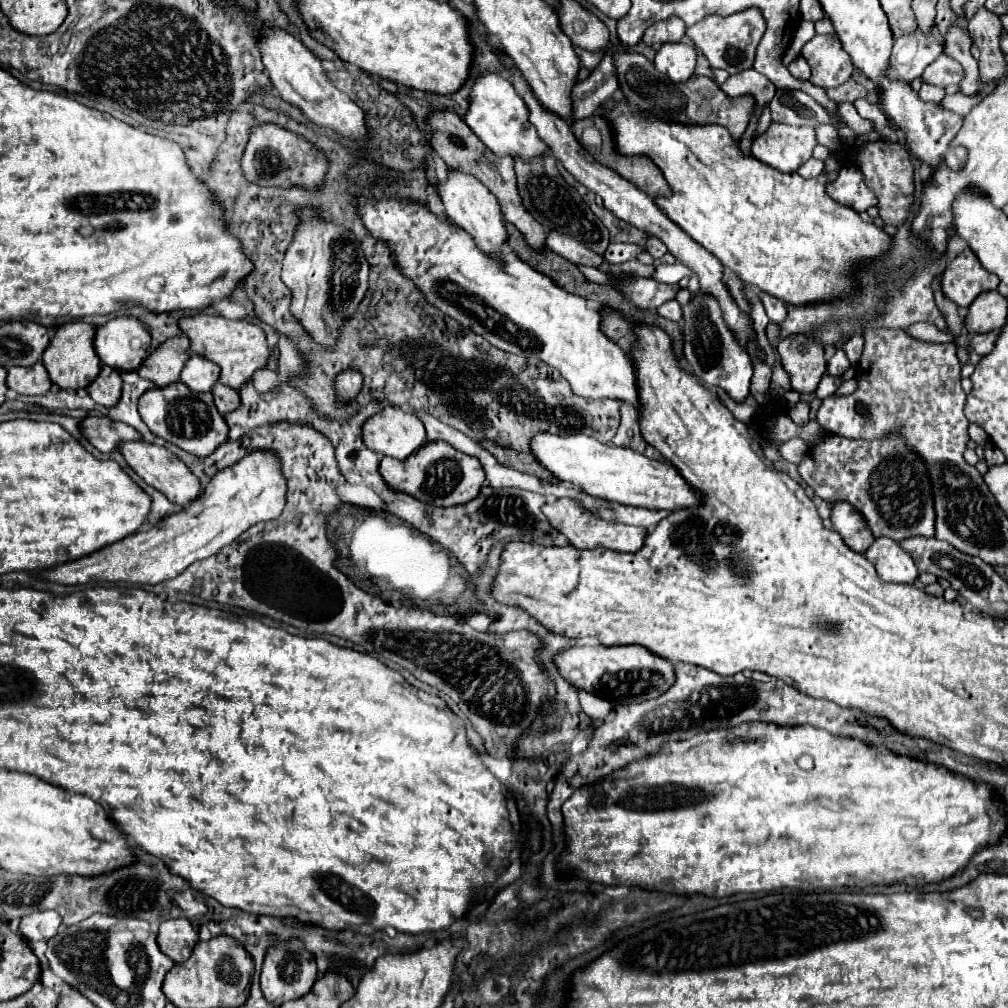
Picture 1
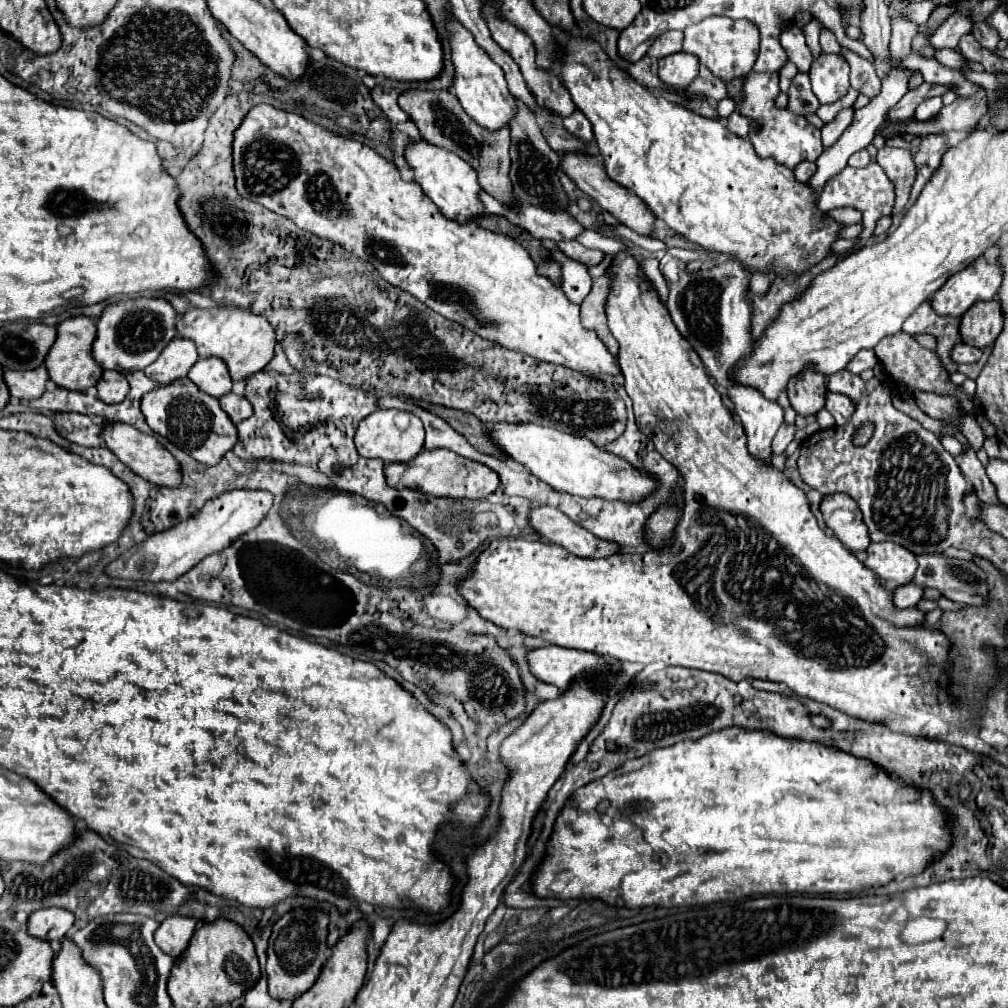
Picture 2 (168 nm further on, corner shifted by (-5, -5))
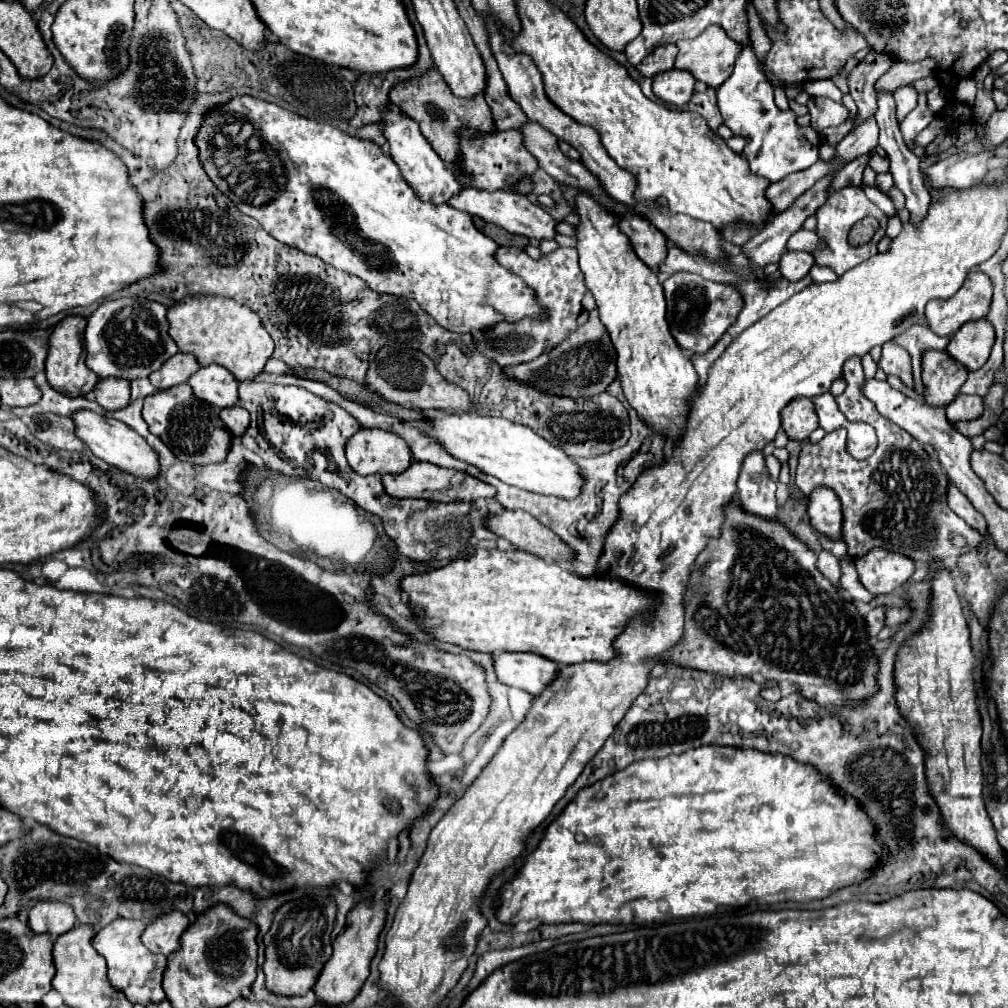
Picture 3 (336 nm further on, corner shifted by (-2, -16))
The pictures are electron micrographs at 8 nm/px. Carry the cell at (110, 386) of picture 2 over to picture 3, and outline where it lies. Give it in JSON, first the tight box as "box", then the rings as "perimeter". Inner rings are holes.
{"box":[93,376,129,410],"perimeter":[[[115,376],[111,378],[103,378],[95,384],[93,388],[95,392],[95,402],[99,402],[105,410],[121,410],[129,404],[129,382],[127,380],[119,380]]]}

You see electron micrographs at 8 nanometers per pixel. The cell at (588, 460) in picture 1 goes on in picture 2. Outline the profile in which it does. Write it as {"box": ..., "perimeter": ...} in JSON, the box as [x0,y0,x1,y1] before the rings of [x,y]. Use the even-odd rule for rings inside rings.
{"box":[490,423,658,503],"perimeter":[[[496,423],[490,427],[490,433],[506,455],[510,455],[520,465],[528,467],[538,479],[546,481],[550,487],[558,491],[578,497],[602,497],[606,501],[638,503],[658,489],[658,481],[648,477],[648,473],[632,467],[628,461],[622,461],[622,457],[614,453],[596,447],[586,437],[576,437],[552,427],[532,423],[530,425]]]}

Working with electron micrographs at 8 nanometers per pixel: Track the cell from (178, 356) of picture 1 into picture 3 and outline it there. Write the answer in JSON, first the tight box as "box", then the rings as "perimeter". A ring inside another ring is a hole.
{"box":[149,352,199,390],"perimeter":[[[177,352],[167,360],[167,364],[163,364],[163,368],[159,368],[159,372],[153,372],[149,380],[151,384],[155,384],[157,390],[165,390],[187,382],[197,370],[199,370],[199,364],[193,354]]]}

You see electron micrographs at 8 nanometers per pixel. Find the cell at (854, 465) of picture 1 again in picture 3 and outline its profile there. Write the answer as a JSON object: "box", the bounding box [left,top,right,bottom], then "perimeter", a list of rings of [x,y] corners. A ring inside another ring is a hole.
{"box":[795,358,983,562],"perimeter":[[[851,358],[847,360],[847,364],[843,364],[843,378],[847,380],[847,388],[841,396],[837,396],[837,406],[839,410],[845,414],[847,420],[851,422],[867,422],[875,428],[877,432],[877,448],[875,452],[865,458],[865,460],[855,460],[853,456],[847,454],[847,430],[839,428],[835,432],[829,432],[821,442],[817,444],[805,444],[801,456],[799,456],[799,466],[795,472],[795,484],[801,488],[801,492],[805,496],[809,496],[819,484],[825,484],[829,488],[835,490],[835,494],[839,496],[841,504],[843,504],[843,542],[847,544],[847,552],[849,556],[857,558],[867,554],[871,548],[887,548],[893,552],[901,552],[909,558],[913,558],[915,562],[945,562],[945,560],[955,560],[959,556],[963,556],[965,552],[977,548],[977,544],[983,540],[983,536],[979,532],[975,532],[967,522],[959,520],[959,516],[955,516],[955,512],[951,512],[951,508],[947,506],[947,474],[943,472],[943,466],[939,462],[935,462],[929,454],[925,454],[925,450],[921,448],[921,444],[907,432],[903,432],[903,428],[899,428],[897,424],[891,424],[887,418],[879,416],[879,412],[875,410],[875,404],[871,404],[871,400],[867,400],[861,394],[861,384],[863,384],[863,368],[861,368],[861,360],[859,358]]]}

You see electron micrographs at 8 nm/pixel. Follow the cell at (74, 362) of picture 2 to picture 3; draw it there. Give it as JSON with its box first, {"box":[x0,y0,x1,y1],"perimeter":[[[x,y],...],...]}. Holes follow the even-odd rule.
{"box":[45,316,99,396],"perimeter":[[[67,316],[53,328],[49,338],[49,352],[45,360],[47,382],[51,388],[67,396],[85,396],[99,380],[99,376],[95,376],[95,372],[91,372],[85,364],[85,324],[87,320],[83,316]]]}

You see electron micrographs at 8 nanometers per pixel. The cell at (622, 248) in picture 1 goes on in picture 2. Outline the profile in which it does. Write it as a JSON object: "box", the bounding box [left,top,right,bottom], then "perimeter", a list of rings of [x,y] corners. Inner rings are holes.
{"box":[582,271,618,355],"perimeter":[[[608,271],[598,281],[592,283],[592,291],[582,301],[582,321],[586,327],[594,329],[598,333],[598,337],[606,343],[608,351],[612,355],[616,355],[618,341],[612,337],[612,333],[608,329],[608,321],[606,321],[606,297],[610,295],[610,289],[612,289],[612,273]]]}

